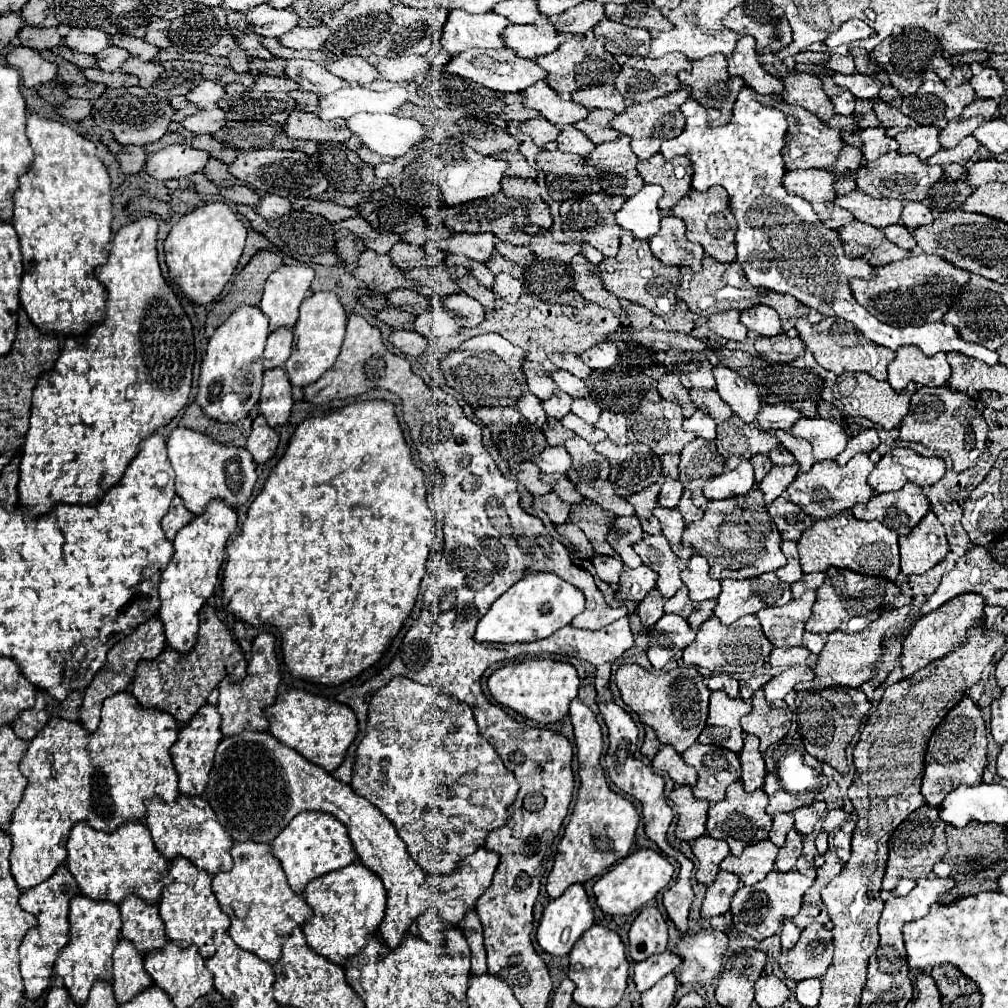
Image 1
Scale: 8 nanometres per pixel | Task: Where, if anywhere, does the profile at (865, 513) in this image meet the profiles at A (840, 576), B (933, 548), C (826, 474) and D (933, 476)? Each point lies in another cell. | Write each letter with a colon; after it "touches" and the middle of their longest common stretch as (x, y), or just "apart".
A: apart
B: touches (914, 525)
C: touches (862, 502)
D: touches (899, 488)

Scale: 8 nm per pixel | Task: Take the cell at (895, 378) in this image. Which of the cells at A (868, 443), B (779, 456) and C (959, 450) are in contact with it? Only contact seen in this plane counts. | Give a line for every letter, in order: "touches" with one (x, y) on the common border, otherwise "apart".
A: apart
B: apart
C: touches (931, 386)

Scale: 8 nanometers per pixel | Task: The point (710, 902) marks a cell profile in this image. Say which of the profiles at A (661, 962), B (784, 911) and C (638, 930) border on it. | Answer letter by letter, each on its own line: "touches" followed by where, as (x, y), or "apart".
A: apart
B: touches (732, 897)
C: apart

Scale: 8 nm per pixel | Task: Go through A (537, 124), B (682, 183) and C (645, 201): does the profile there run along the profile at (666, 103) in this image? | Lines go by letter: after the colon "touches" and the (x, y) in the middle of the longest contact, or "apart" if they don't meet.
A: apart
B: touches (650, 157)
C: apart

